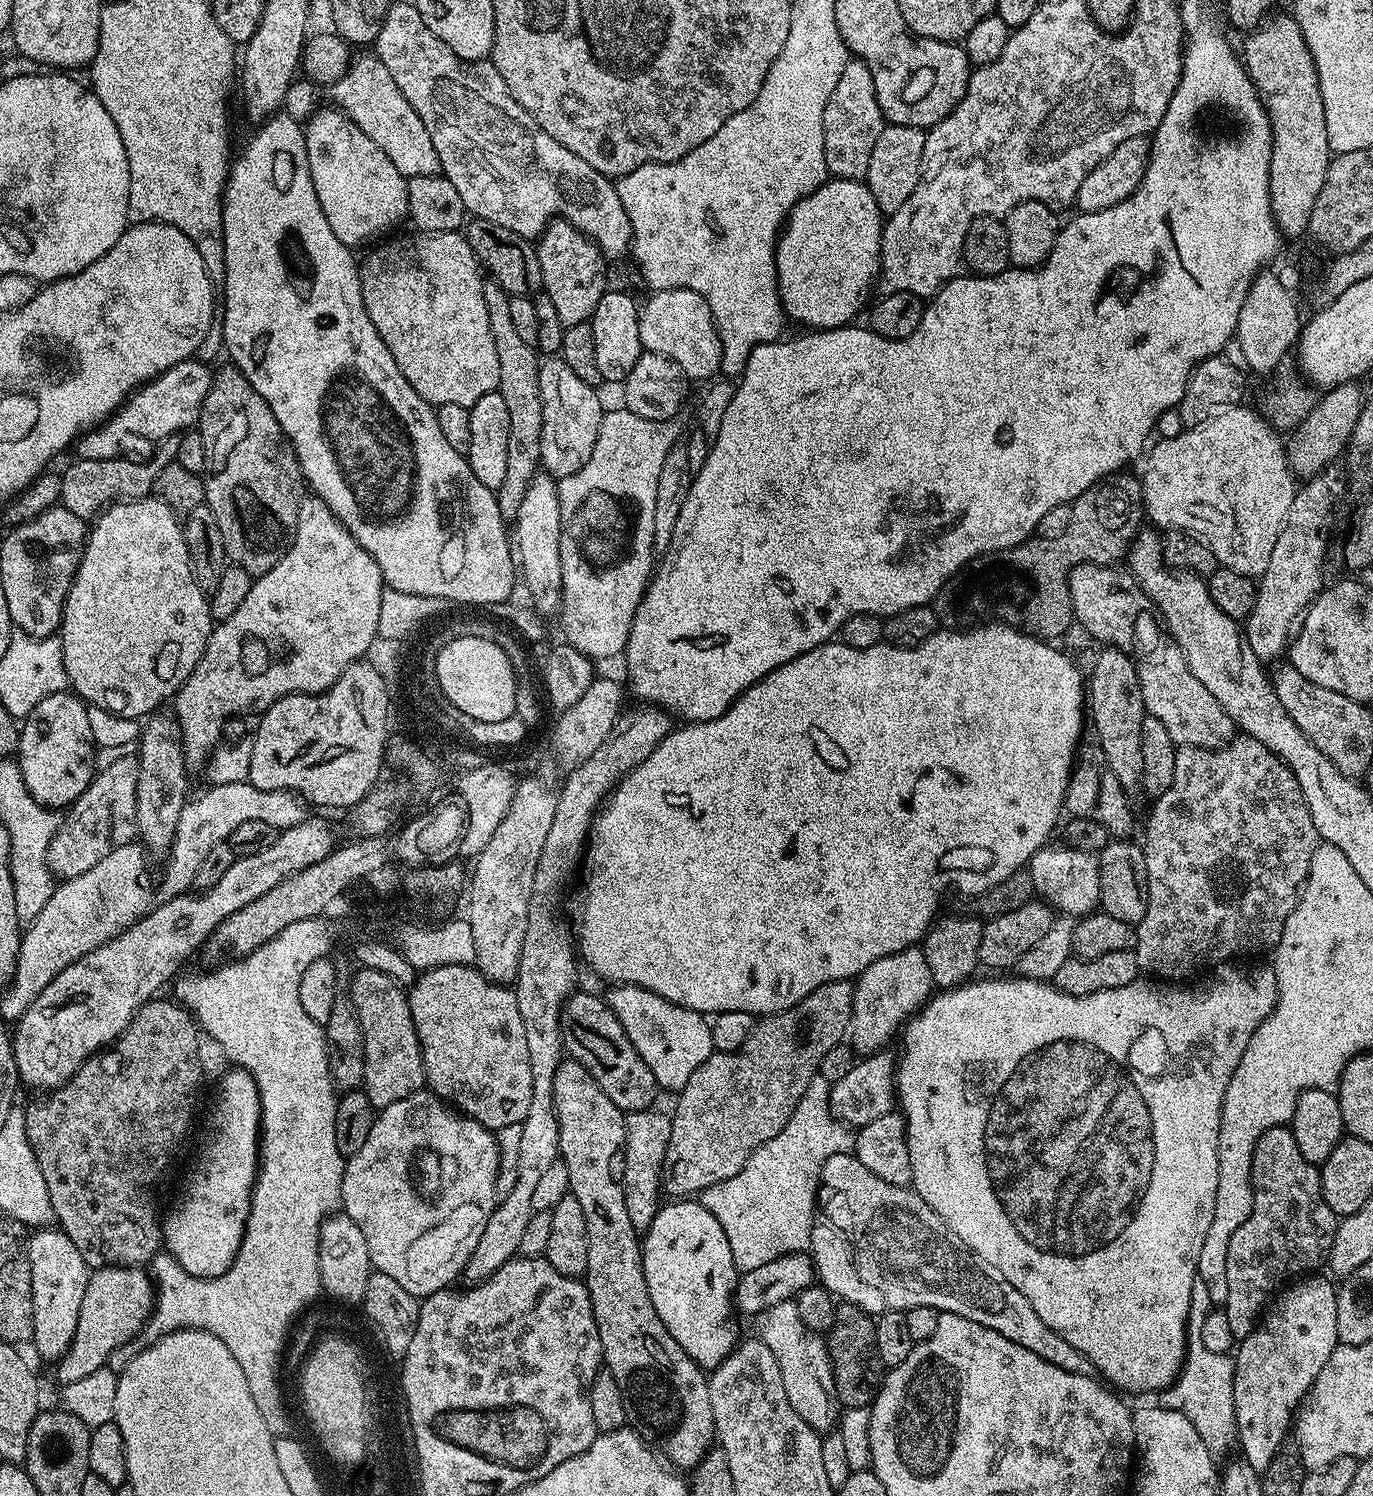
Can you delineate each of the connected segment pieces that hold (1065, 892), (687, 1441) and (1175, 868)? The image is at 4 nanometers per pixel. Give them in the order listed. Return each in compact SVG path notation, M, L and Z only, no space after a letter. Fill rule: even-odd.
M1061 842L1049 843L1038 849L1026 865L1034 878L1036 896L1052 905L1057 913L1083 918L1097 911L1100 903L1100 861L1093 853L1083 852Z
M561 1059L558 1070L554 1070L554 1110L558 1118L558 1142L560 1143L559 1159L564 1161L566 1174L568 1175L568 1191L574 1198L578 1198L578 1203L582 1205L582 1214L586 1218L586 1270L583 1279L588 1286L590 1302L594 1310L594 1322L598 1322L598 1338L602 1338L602 1350L604 1351L603 1367L614 1374L614 1382L618 1382L618 1390L622 1390L622 1406L626 1406L626 1418L633 1432L639 1434L645 1444L651 1446L673 1469L691 1470L696 1467L702 1459L714 1446L716 1440L716 1427L714 1426L714 1410L710 1410L710 1390L708 1389L708 1376L705 1369L699 1368L694 1361L670 1338L666 1326L662 1326L662 1318L658 1318L658 1310L654 1310L654 1302L650 1302L650 1290L646 1290L646 1274L644 1273L644 1253L642 1251L642 1240L630 1226L630 1213L626 1210L626 1198L624 1197L624 1118L625 1113L621 1112L606 1094L602 1094L602 1086L594 1082L594 1078L574 1059Z
M1243 734L1237 735L1235 738L1228 741L1223 748L1213 750L1211 748L1185 748L1177 747L1176 757L1174 758L1174 782L1170 786L1170 790L1166 790L1160 796L1155 797L1152 808L1152 817L1148 820L1148 830L1142 839L1142 847L1144 857L1146 858L1146 874L1148 875L1148 905L1146 906L1146 918L1142 918L1140 924L1135 925L1136 929L1136 946L1135 953L1138 958L1138 966L1141 973L1147 974L1152 978L1159 978L1164 982L1180 982L1191 972L1196 972L1199 968L1204 968L1207 964L1211 966L1219 965L1221 962L1231 961L1233 958L1248 958L1251 952L1268 952L1271 953L1275 949L1277 942L1282 938L1282 930L1286 926L1286 918L1290 918L1290 914L1296 909L1296 903L1300 900L1300 890L1304 883L1308 880L1308 871L1310 870L1310 858L1314 858L1314 850L1318 843L1316 827L1314 826L1314 818L1310 818L1310 810L1306 806L1306 798L1302 798L1302 790L1298 784L1298 778L1294 778L1294 774L1286 765L1282 763L1279 756L1273 754L1270 750L1266 750L1266 746L1262 746L1262 742L1258 742L1252 736Z

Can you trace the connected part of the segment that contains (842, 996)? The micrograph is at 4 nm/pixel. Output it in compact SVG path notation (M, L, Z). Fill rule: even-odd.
M852 980L826 982L822 986L818 986L818 990L814 990L806 998L802 998L802 1002L790 1006L786 1011L774 1012L771 1016L763 1017L750 1034L750 1038L746 1038L746 1042L742 1042L742 1046L738 1046L738 1050L733 1052L713 1051L712 1056L706 1058L706 1062L702 1062L702 1066L698 1066L698 1070L694 1070L694 1074L690 1074L690 1082L686 1082L686 1086L679 1089L677 1096L680 1097L676 1100L676 1109L671 1109L670 1112L672 1117L670 1146L666 1146L662 1173L662 1188L667 1195L669 1192L669 1197L692 1198L718 1182L726 1182L726 1178L734 1178L734 1174L738 1174L744 1169L750 1157L766 1142L770 1142L770 1138L774 1138L774 1134L778 1134L778 1130L782 1130L782 1126L786 1126L786 1122L790 1122L790 1114L794 1114L794 1106L798 1106L798 1098L802 1098L802 1094L806 1094L806 1086L810 1086L812 1079L819 1073L822 1058L826 1058L826 1054L830 1054L830 1050L834 1050L834 1046L838 1046L849 1035L848 1023L852 1017L853 1002L854 984Z

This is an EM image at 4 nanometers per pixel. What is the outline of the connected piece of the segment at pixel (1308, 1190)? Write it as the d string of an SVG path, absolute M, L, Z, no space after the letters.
M1291 1127L1271 1128L1262 1134L1262 1138L1258 1138L1252 1163L1252 1190L1254 1206L1250 1210L1250 1218L1234 1230L1234 1238L1230 1238L1230 1251L1226 1253L1227 1293L1222 1311L1230 1322L1230 1330L1237 1342L1245 1340L1254 1331L1266 1305L1289 1281L1319 1269L1316 1267L1327 1261L1338 1223L1336 1212L1326 1206L1320 1185L1320 1169L1302 1158L1302 1150L1298 1150L1298 1142L1294 1142Z

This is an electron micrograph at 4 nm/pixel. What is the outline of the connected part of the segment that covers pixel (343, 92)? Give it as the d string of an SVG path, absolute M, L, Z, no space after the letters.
M374 54L357 55L348 65L348 73L337 84L331 85L330 92L340 111L356 123L358 130L362 130L390 162L394 162L405 178L435 176L440 172L438 154L430 142L430 134L426 134L426 126L422 126L422 118L418 118L414 106L410 106L402 90L398 90L398 82L394 82L390 70L386 70Z

